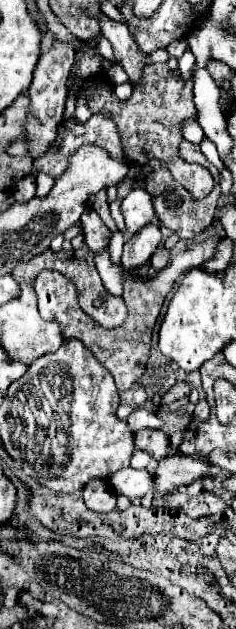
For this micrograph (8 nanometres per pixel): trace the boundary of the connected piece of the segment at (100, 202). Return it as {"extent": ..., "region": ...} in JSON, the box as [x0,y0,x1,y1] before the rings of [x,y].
{"extent":[88,188,118,232],"region":[[[106,188],[100,190],[98,194],[92,194],[92,196],[88,198],[88,208],[96,210],[96,212],[100,214],[100,218],[104,220],[104,224],[106,224],[112,232],[118,230],[118,228],[116,228],[116,222],[114,222],[112,216],[110,216],[110,204],[108,204],[108,196],[106,196]]]}

